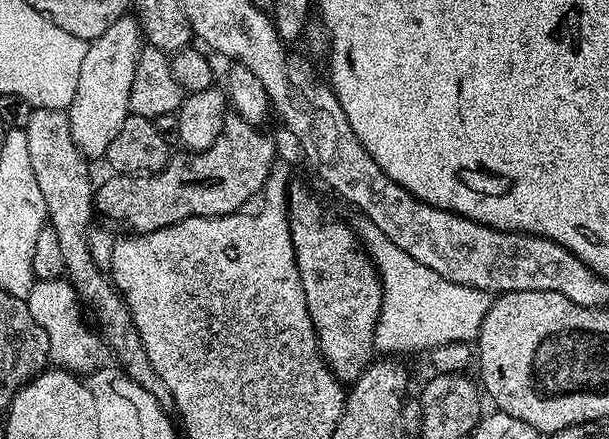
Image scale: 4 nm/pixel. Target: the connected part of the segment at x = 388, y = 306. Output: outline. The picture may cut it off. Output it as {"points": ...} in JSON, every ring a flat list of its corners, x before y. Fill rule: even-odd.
{"points":[[360,218,357,223,357,234,359,236,359,242,363,244,364,251,370,255,372,261,375,263,375,267,379,270,379,279,383,283,383,300,381,301,381,309,379,310,379,316,377,317,377,325,375,326,375,346,380,352,383,353,399,353,395,351,424,351,424,353,430,352,432,348,449,345,450,342,468,343,478,340,479,330,481,325,485,321,485,315,489,313,493,299,488,292,481,289,473,289,469,285,457,285,453,281,449,281,445,277,441,277,441,273,433,273,433,269,427,268,425,265,421,265,421,261,413,261,413,257,409,257,409,253,405,253,405,249,399,249,393,241,389,241,389,237,385,235,377,227,373,225,373,221,367,218]]}

